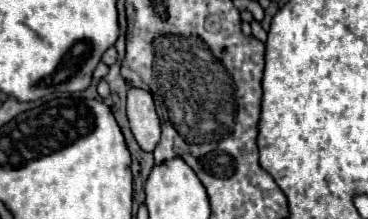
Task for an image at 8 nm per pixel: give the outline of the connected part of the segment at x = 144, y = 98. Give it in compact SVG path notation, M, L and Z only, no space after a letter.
M128 88L128 120L140 148L152 152L160 140L160 120L148 90Z

